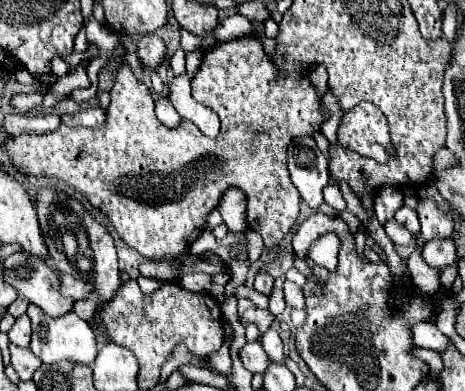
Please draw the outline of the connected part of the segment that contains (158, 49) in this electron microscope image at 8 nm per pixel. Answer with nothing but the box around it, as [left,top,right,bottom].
[138,34,166,68]

